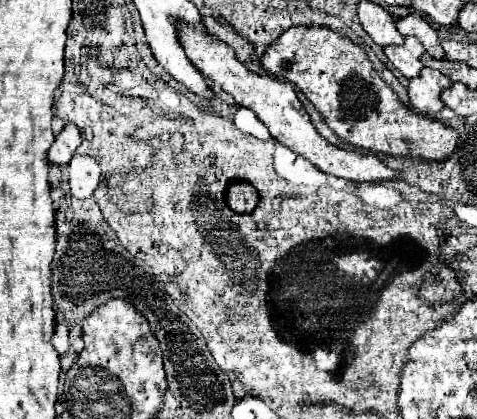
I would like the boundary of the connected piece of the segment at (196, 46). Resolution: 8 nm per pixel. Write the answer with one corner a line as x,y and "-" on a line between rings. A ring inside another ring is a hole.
182,26
180,28
180,40
186,50
188,60
206,76
210,78
218,88
228,92
240,106
250,108
262,124
270,130
274,140
290,148
292,152
304,156
310,160
318,170
324,174
336,176
336,178
346,178
346,180
356,180
356,182
374,182
374,180
392,180
398,178
398,172
392,168
386,168
386,164
372,152
356,152
356,150
342,150
334,144
330,144
324,136
318,134
314,128
308,112
304,110
302,102
296,96
296,90
290,82
282,82
272,76
260,76
252,70
248,70
242,62
236,60
234,50
224,44
222,40
208,36
200,32
200,28
190,28

